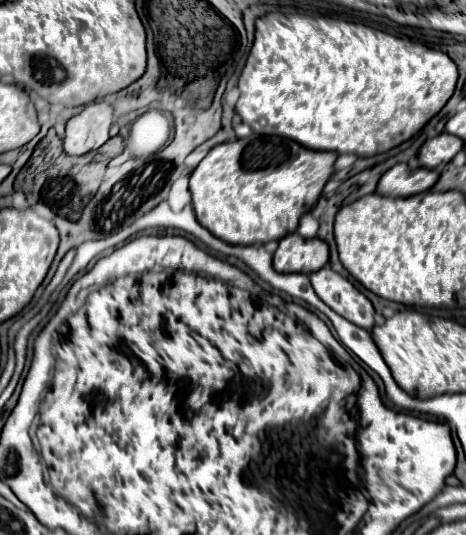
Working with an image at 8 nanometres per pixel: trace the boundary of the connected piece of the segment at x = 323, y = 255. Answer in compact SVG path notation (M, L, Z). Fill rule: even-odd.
M290 234L280 240L274 252L274 268L278 272L316 272L328 264L328 244L320 238L302 238Z

